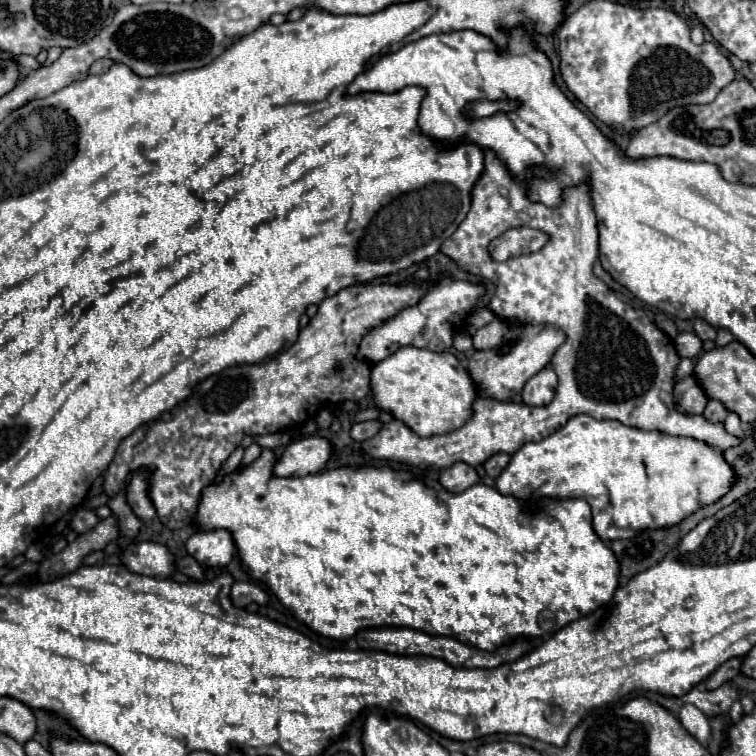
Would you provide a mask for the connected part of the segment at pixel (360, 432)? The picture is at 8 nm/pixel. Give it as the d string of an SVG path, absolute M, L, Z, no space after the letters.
M378 420L360 422L360 424L354 424L354 426L352 426L350 436L352 436L356 442L364 442L364 440L372 438L372 436L374 436L378 430L380 430L380 422L378 422Z

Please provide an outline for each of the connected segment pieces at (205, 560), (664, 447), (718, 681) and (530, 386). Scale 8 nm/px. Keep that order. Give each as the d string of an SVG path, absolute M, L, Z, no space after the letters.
M200 530L188 538L188 552L200 566L226 566L236 554L236 544L228 530Z
M578 414L548 438L540 442L524 442L524 446L510 456L508 466L496 478L494 488L504 496L518 498L520 502L538 502L542 498L582 498L592 508L596 534L610 542L618 538L634 538L642 530L674 526L698 508L720 500L732 488L732 482L732 468L724 462L718 450L704 442L660 434L656 430L636 430L616 420L596 420L592 416Z
M732 658L728 662L724 662L708 680L706 680L706 690L716 690L722 684L730 682L732 678L736 678L740 674L740 658Z
M544 368L524 384L522 400L526 406L546 406L554 398L556 386L558 386L558 378L554 370Z

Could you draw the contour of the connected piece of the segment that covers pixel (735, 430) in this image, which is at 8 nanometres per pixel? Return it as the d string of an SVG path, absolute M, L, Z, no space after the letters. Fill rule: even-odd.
M732 412L724 420L724 430L728 430L728 434L744 434L740 418L736 414L732 414Z

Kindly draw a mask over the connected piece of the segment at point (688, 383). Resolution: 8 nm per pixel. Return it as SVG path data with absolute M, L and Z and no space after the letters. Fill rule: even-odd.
M688 376L686 380L676 384L676 406L680 406L684 414L702 414L706 404L708 398L694 376Z

